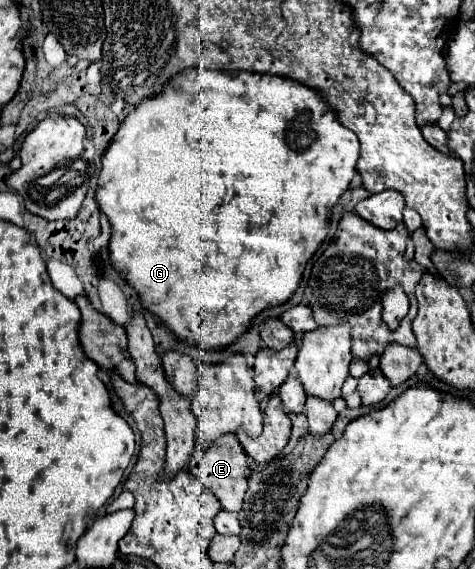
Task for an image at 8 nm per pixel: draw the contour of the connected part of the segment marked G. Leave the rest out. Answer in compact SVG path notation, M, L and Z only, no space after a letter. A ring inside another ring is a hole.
M185 69L173 79L165 93L143 101L127 115L121 129L115 133L113 143L103 155L103 167L97 179L95 203L111 223L109 259L113 269L121 273L121 277L137 291L141 305L157 315L181 343L197 345L203 351L219 351L229 347L241 337L241 333L251 327L253 319L261 311L291 299L299 287L307 261L313 257L327 235L327 213L347 191L359 159L357 135L337 121L337 115L331 113L333 109L321 101L317 91L289 77L261 75L259 77L259 73L251 71Z

